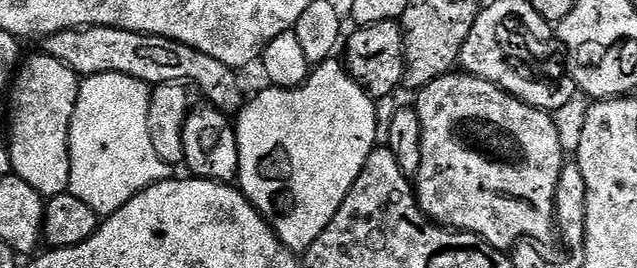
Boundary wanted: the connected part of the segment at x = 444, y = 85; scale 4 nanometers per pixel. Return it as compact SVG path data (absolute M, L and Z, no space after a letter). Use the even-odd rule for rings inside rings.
M465 73L442 75L436 81L429 83L428 86L421 88L417 92L416 98L418 98L416 110L422 126L422 160L416 176L416 194L418 204L429 219L443 227L459 231L471 231L473 235L481 235L488 241L488 245L492 245L498 251L513 248L521 239L542 241L538 239L548 238L553 231L555 234L556 208L554 198L558 192L558 182L564 166L564 158L562 159L562 135L558 132L557 125L554 124L555 116L551 112L544 111L541 107L533 107L531 103L525 103L515 95L509 95L504 88L497 87L492 81Z

